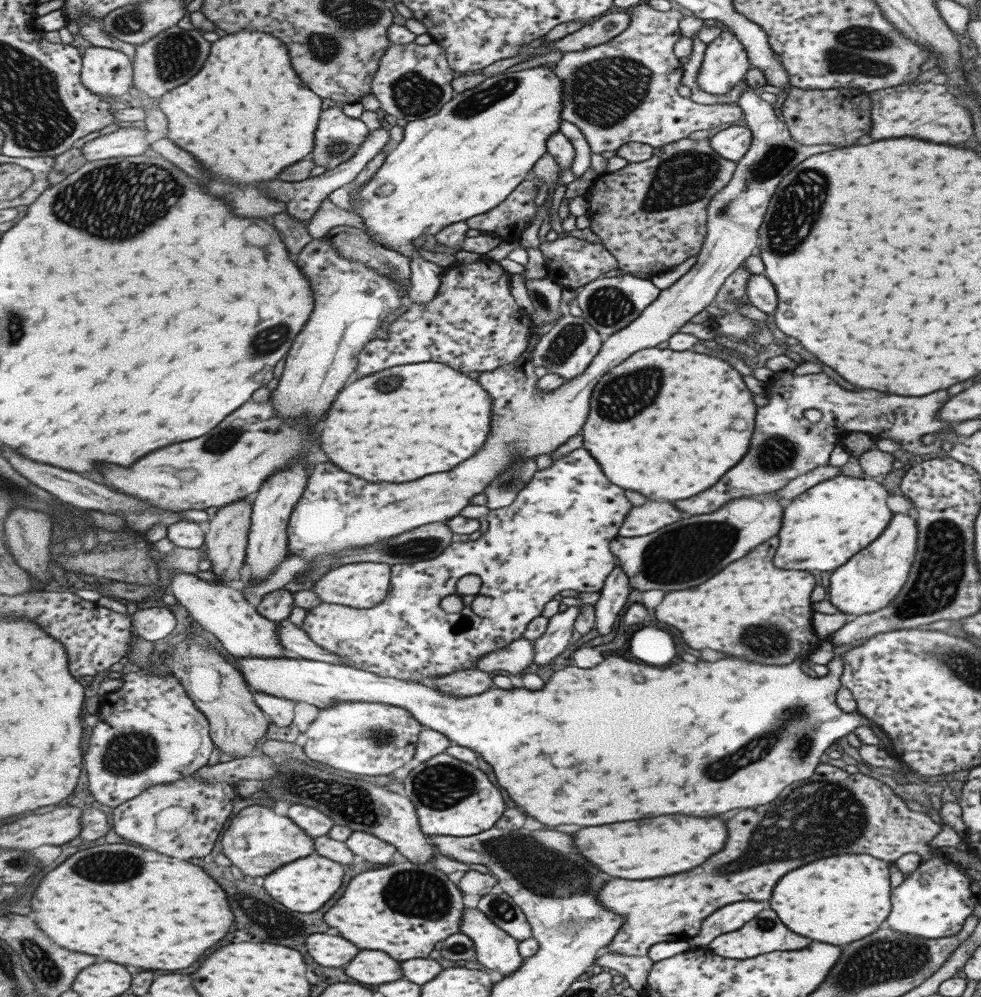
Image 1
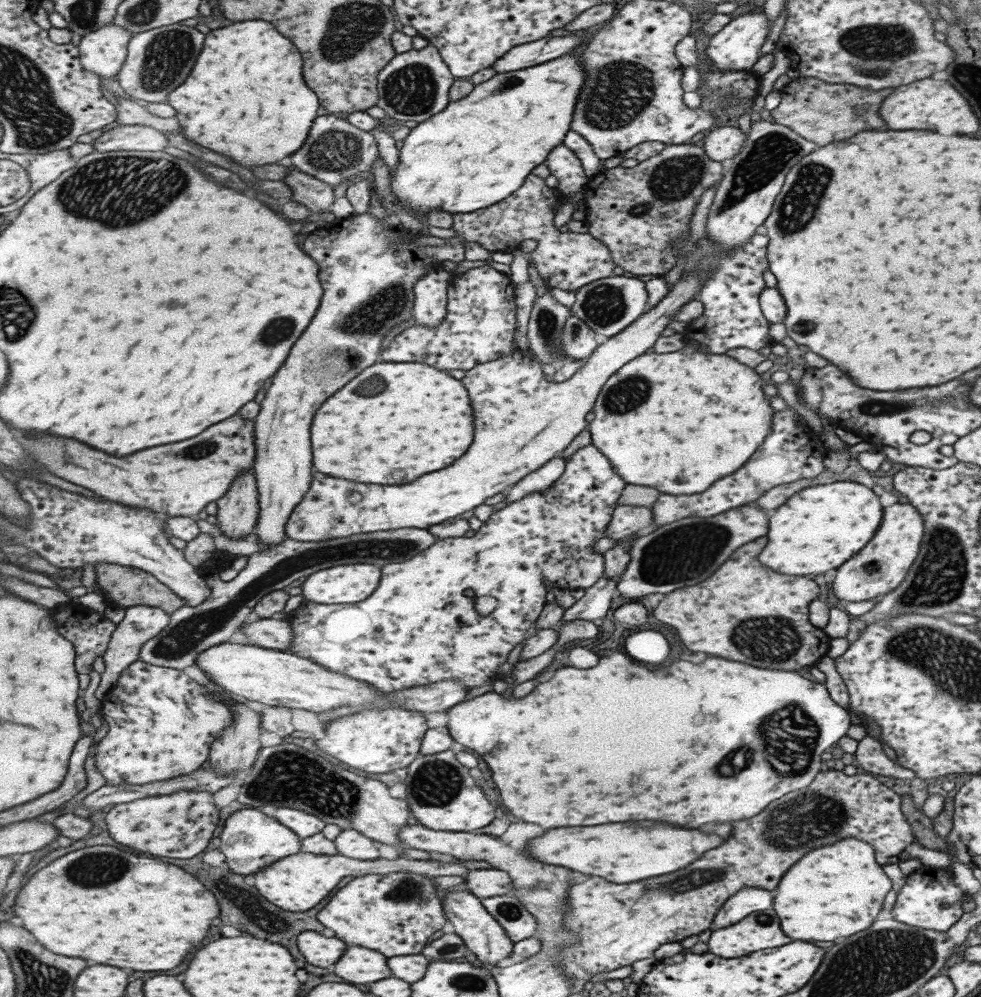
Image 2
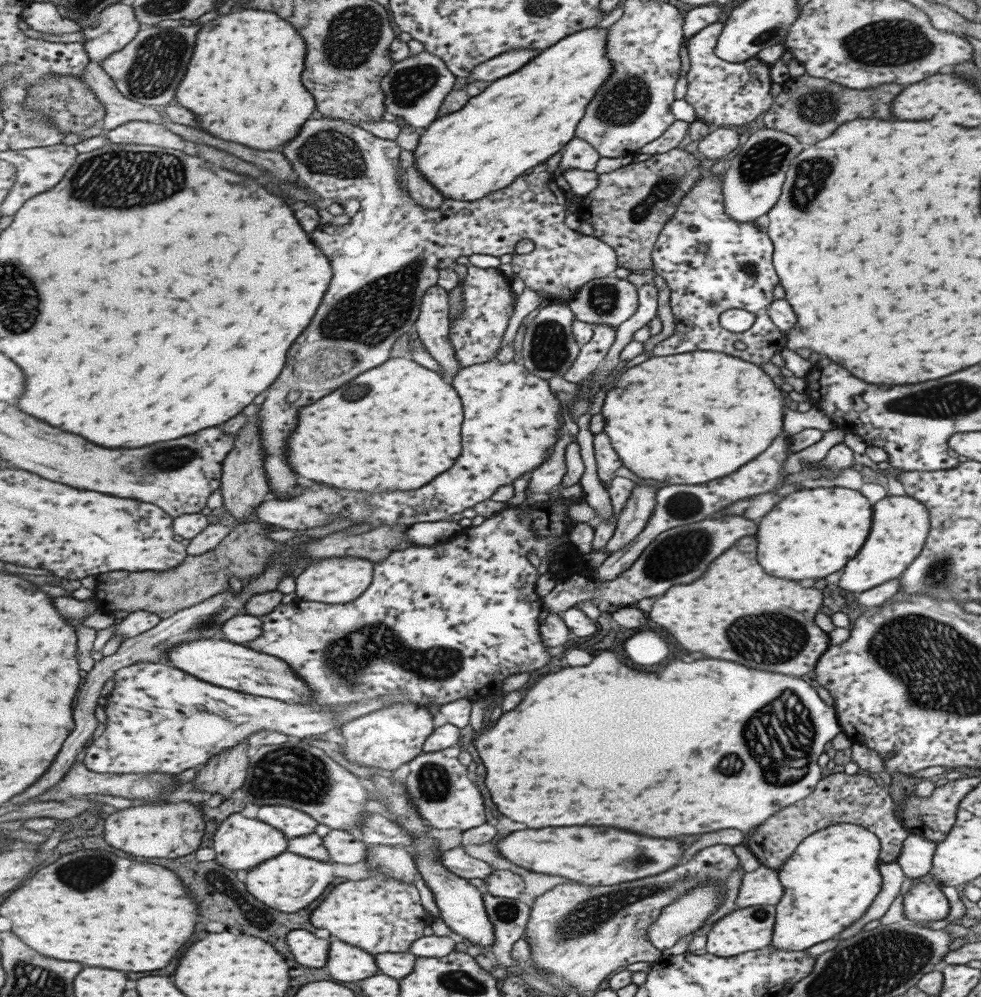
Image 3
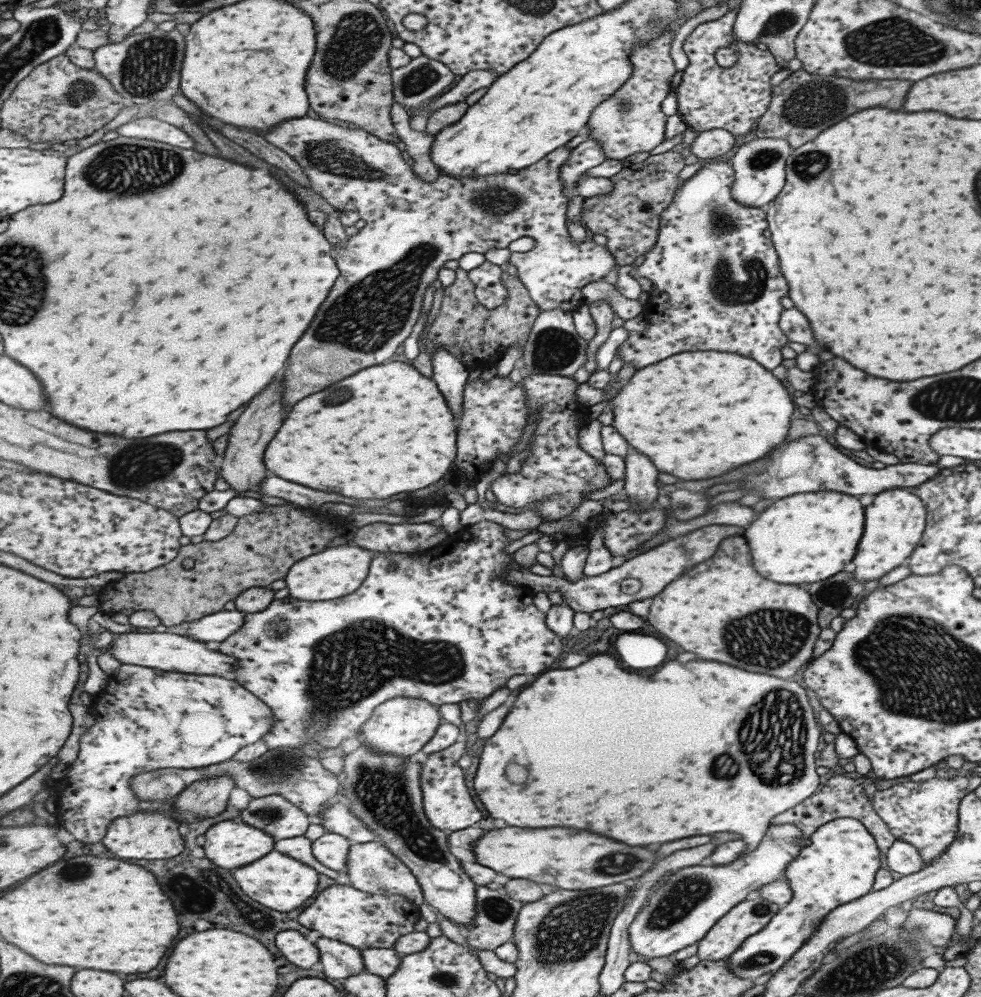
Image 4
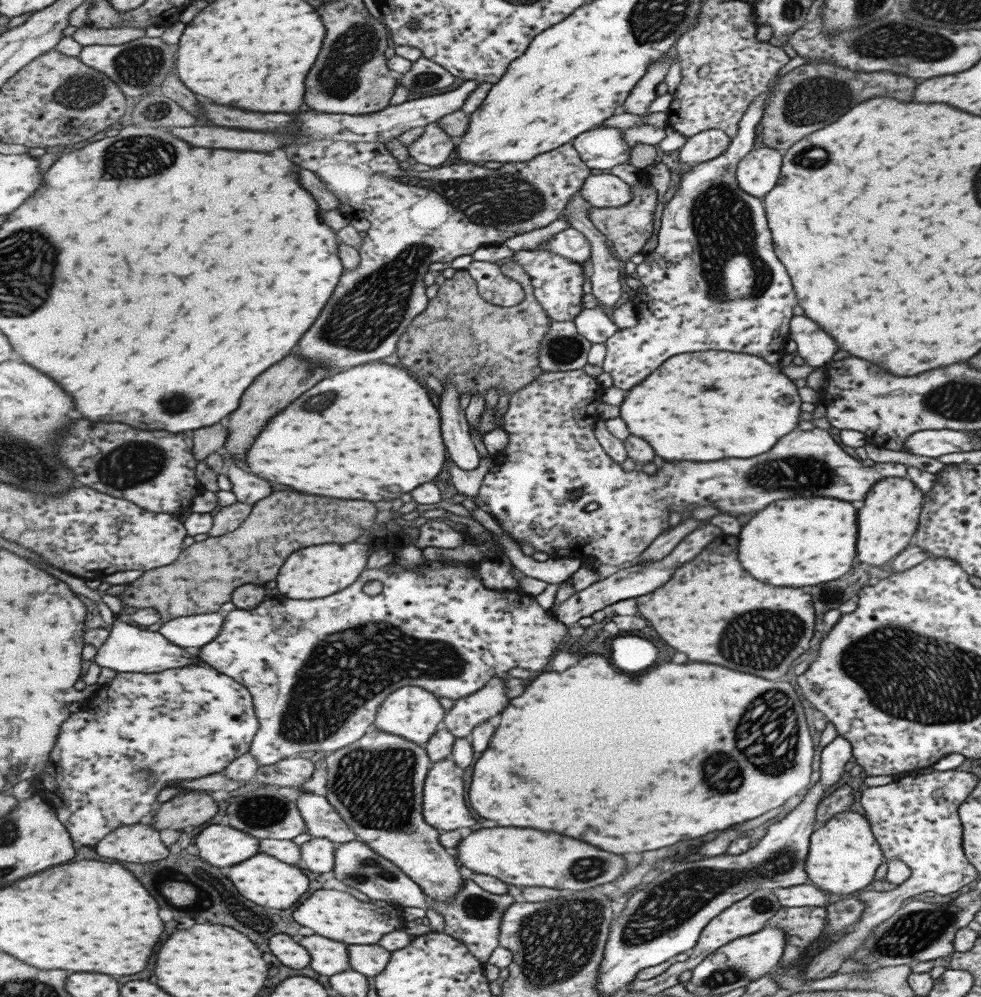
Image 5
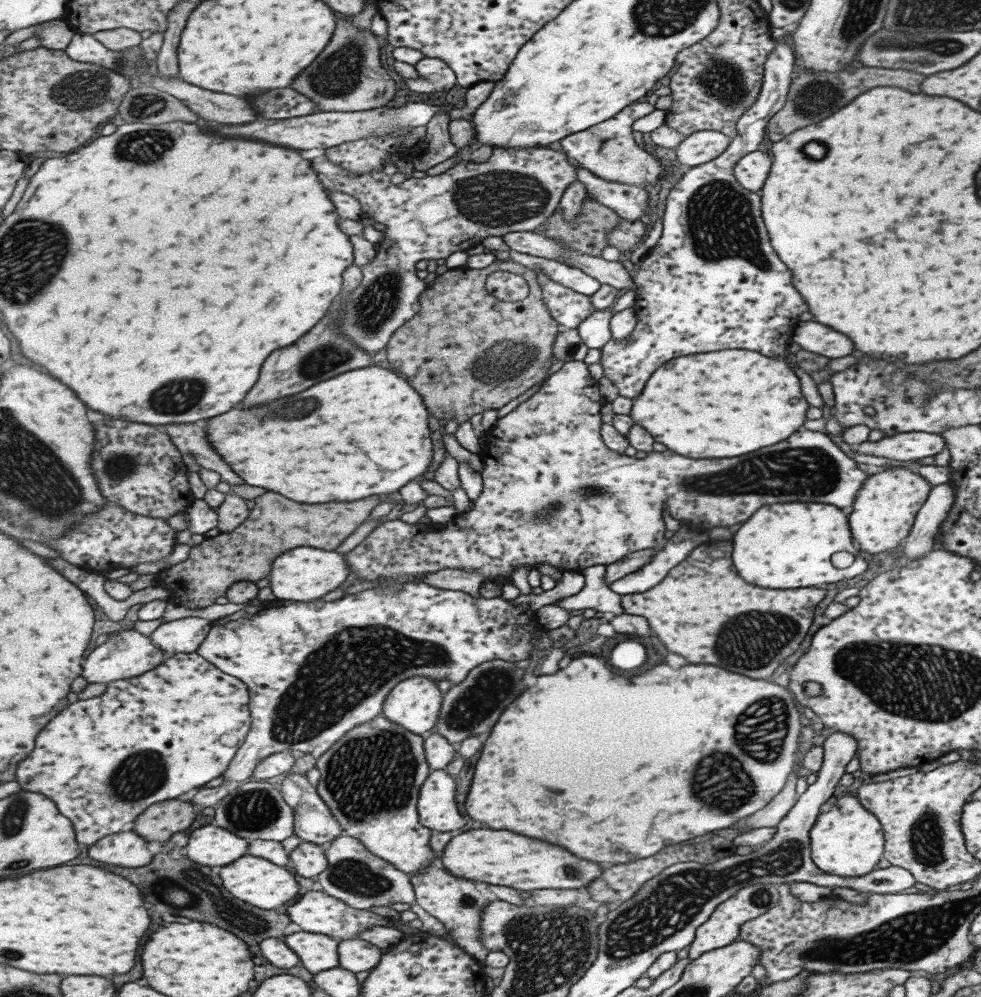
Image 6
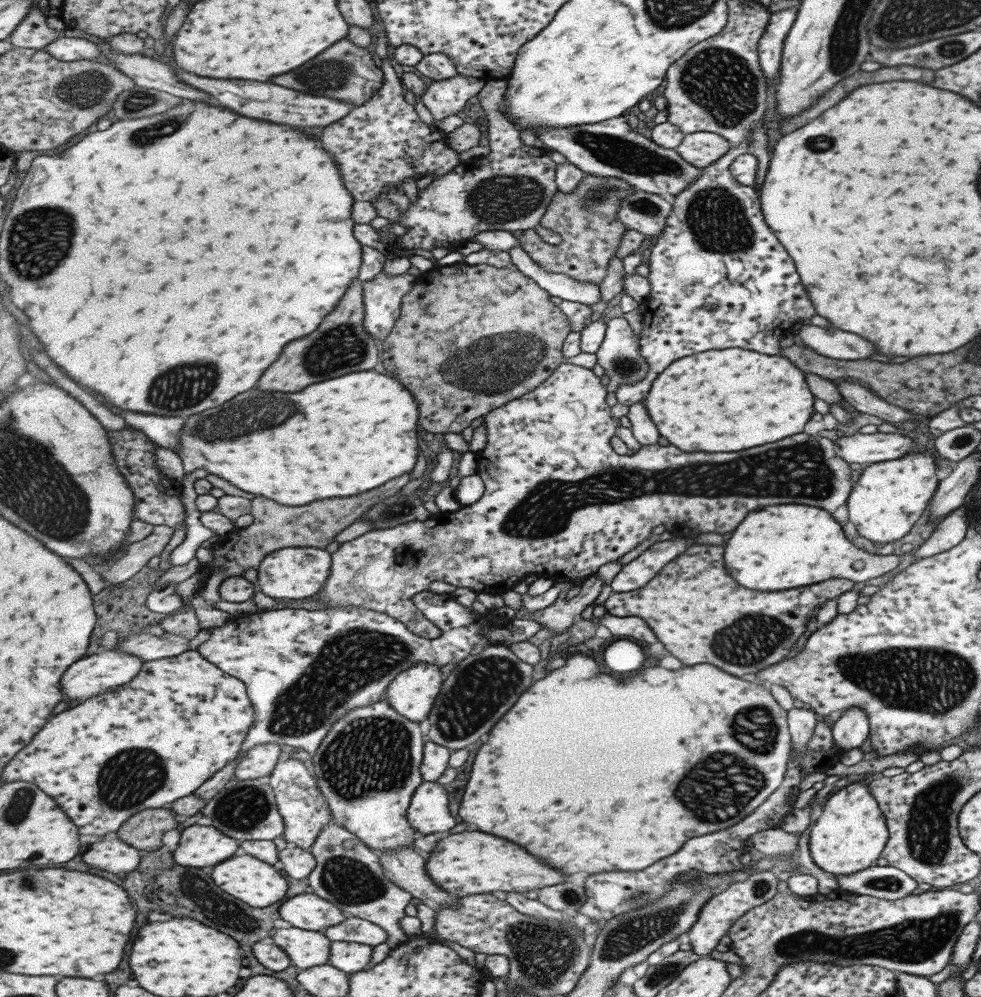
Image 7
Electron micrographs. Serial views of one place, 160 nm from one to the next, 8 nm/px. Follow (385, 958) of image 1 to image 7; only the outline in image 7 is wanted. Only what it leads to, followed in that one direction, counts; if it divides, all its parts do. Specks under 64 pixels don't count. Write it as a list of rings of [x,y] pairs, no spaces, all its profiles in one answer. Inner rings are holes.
[[[297,927],[276,928],[273,940],[290,956],[292,964],[305,969],[329,963],[332,941],[323,931],[303,930]]]

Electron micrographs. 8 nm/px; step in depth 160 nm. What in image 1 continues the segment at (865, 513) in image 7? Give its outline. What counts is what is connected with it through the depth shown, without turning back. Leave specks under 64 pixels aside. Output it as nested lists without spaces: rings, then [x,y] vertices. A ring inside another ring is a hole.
[[[893,513],[889,524],[881,532],[877,540],[873,540],[865,550],[859,550],[853,558],[849,558],[843,566],[829,577],[829,602],[837,608],[839,612],[853,616],[867,614],[882,609],[890,600],[893,600],[899,589],[908,577],[911,563],[913,562],[917,542],[917,527],[913,518],[907,514]]]

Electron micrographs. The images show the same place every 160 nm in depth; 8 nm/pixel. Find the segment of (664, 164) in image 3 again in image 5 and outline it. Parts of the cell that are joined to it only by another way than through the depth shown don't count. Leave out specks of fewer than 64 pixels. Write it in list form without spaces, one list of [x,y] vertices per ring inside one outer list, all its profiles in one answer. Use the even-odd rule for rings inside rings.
[[[640,169],[640,176],[637,186],[629,186],[631,190],[631,201],[621,207],[595,208],[589,206],[589,220],[593,226],[604,236],[604,239],[611,242],[613,255],[627,266],[629,256],[641,250],[641,246],[651,236],[651,214],[654,213],[657,202],[656,192],[647,182],[644,169]]]

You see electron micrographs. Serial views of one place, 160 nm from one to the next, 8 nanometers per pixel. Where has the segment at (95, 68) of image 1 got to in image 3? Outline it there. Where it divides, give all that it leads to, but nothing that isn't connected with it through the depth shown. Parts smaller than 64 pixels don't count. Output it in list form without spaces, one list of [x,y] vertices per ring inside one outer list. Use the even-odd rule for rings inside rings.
[[[121,1],[102,10],[99,27],[84,28],[85,50],[91,61],[102,64],[111,54],[123,50],[143,28],[131,1]]]

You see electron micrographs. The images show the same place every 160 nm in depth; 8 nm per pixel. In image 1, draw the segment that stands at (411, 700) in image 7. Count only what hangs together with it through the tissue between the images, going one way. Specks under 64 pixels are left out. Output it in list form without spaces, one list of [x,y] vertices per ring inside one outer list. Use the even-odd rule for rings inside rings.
[[[340,702],[331,708],[321,708],[317,720],[309,726],[311,728],[305,733],[307,740],[303,746],[309,759],[333,768],[341,768],[337,770],[338,772],[365,774],[365,776],[397,774],[406,765],[415,762],[420,734],[423,732],[423,725],[408,710],[380,702]]]

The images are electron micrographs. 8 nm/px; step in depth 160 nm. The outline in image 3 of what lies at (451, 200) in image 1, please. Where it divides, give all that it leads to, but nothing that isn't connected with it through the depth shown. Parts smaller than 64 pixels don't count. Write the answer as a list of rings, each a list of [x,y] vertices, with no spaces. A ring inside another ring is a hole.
[[[591,27],[585,30],[580,30],[575,34],[570,34],[568,37],[560,40],[556,45],[541,51],[536,57],[533,57],[528,63],[525,63],[523,68],[520,68],[517,72],[511,74],[511,76],[504,76],[501,80],[493,82],[493,86],[489,86],[479,98],[471,98],[469,104],[466,104],[459,112],[448,114],[438,118],[424,129],[419,146],[416,151],[413,152],[415,156],[414,164],[417,165],[421,172],[425,175],[425,178],[437,188],[443,192],[444,198],[451,198],[451,200],[463,200],[463,202],[475,202],[493,194],[493,192],[499,192],[507,186],[511,186],[513,182],[516,182],[519,178],[524,177],[524,174],[541,163],[549,160],[553,154],[557,154],[562,148],[567,146],[577,134],[577,127],[580,122],[584,120],[586,110],[588,110],[589,102],[594,98],[594,94],[598,92],[598,89],[606,80],[610,74],[612,74],[612,64],[610,63],[609,54],[606,53],[606,36],[608,36],[608,28]],[[435,285],[428,290],[414,330],[425,350],[443,368],[443,378],[453,379],[459,374],[462,364],[457,360],[456,350],[450,337],[452,323],[449,319],[451,306],[448,294],[443,286]]]

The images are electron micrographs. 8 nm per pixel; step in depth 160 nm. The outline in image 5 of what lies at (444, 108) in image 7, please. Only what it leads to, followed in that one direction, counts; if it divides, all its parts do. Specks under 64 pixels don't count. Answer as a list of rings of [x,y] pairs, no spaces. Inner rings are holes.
[[[434,122],[409,146],[410,156],[421,164],[433,168],[441,167],[456,151],[457,142],[457,139],[448,135],[438,122]]]

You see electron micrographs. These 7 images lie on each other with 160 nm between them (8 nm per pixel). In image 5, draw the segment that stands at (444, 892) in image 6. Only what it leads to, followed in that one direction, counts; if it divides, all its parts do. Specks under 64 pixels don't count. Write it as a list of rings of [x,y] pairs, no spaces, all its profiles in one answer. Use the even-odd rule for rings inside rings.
[[[473,872],[472,879],[465,879],[461,892],[449,902],[428,897],[428,905],[432,910],[444,916],[445,930],[449,936],[464,942],[469,950],[484,964],[488,962],[493,951],[500,946],[501,923],[505,911],[518,902],[518,897],[507,894],[509,884],[489,874]]]

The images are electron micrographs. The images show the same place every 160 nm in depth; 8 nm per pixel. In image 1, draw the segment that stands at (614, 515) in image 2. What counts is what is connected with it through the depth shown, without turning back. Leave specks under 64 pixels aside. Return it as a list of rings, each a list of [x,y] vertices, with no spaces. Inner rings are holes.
[[[647,501],[641,506],[632,506],[617,529],[620,537],[645,536],[658,528],[670,525],[682,518],[672,503],[667,501]]]

